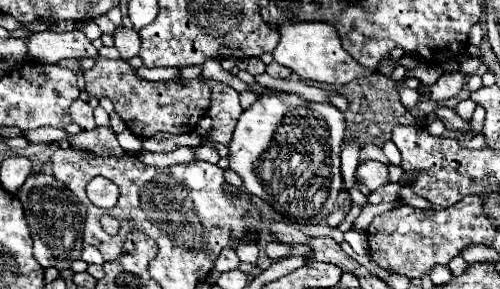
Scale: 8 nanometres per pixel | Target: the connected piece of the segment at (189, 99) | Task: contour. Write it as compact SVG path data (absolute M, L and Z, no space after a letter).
M98 57L96 65L84 71L86 91L90 97L108 97L114 103L116 113L126 121L126 127L136 137L152 137L158 131L164 133L192 133L198 121L206 115L210 105L210 87L192 79L192 83L182 81L146 81L136 75L126 59L104 59Z

